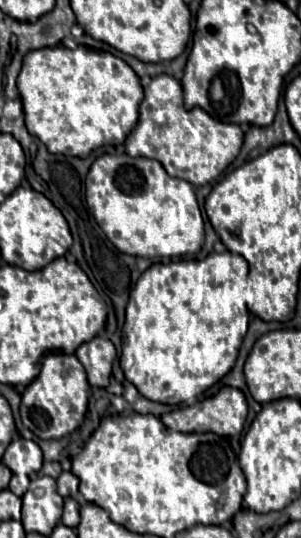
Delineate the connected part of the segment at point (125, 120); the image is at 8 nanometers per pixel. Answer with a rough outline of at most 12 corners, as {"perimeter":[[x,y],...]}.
{"perimeter":[[29,51],[25,125],[87,157],[137,123],[143,87],[107,51]]}

